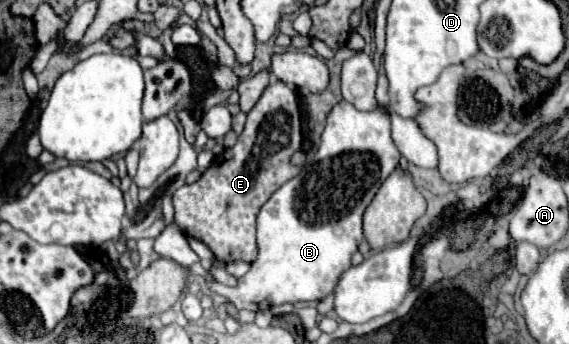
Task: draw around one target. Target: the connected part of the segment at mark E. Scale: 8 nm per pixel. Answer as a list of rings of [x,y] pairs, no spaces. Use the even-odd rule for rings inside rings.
[[[274,80],[248,112],[248,120],[238,142],[218,154],[200,180],[186,184],[172,194],[176,210],[174,224],[186,236],[202,240],[222,262],[254,262],[258,256],[256,216],[282,184],[298,176],[300,168],[290,166],[290,156],[300,150],[300,144],[298,96],[288,84]]]

